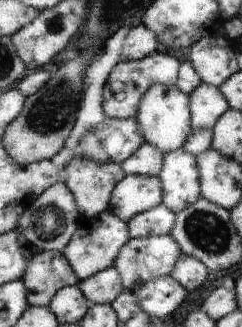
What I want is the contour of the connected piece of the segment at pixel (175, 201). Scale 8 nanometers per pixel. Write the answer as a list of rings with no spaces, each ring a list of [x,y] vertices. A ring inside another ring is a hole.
[[[177,149],[164,155],[163,168],[158,174],[163,183],[163,204],[177,214],[199,200],[200,171],[196,156]]]

